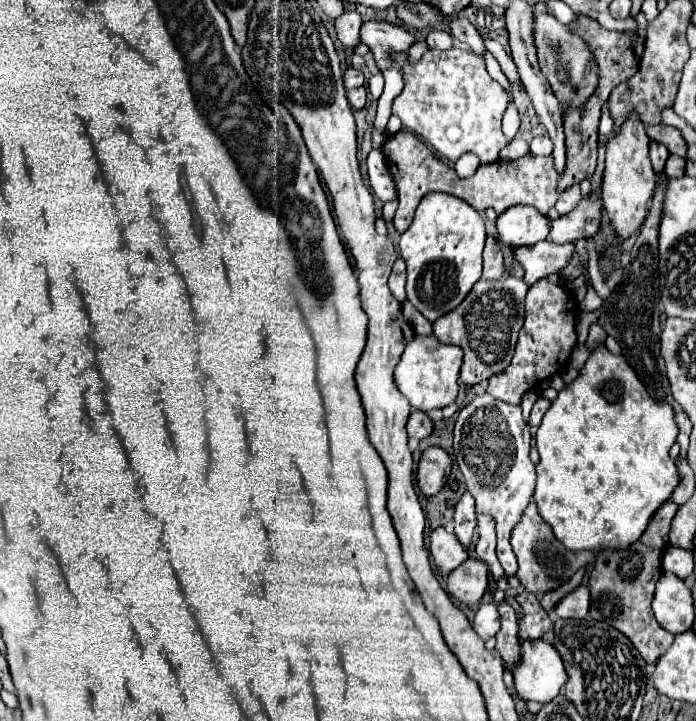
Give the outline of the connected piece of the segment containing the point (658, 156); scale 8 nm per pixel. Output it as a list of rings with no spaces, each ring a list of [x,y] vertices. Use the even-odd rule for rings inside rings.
[[[650,143],[650,159],[652,159],[652,167],[656,173],[660,173],[664,169],[668,155],[670,153],[666,151],[666,147],[662,143]]]

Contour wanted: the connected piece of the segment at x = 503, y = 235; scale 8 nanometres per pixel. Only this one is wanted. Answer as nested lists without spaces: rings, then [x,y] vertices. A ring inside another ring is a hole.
[[[510,207],[496,219],[498,239],[504,245],[520,247],[520,245],[534,245],[548,237],[550,225],[548,219],[536,211],[534,207]]]

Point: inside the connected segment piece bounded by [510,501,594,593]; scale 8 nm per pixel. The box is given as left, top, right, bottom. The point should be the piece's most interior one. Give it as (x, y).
(543, 563)

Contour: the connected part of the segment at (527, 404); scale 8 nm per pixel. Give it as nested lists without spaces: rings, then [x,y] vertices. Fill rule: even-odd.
[[[526,391],[526,395],[522,397],[522,403],[520,403],[520,407],[522,407],[522,415],[524,415],[524,419],[528,421],[528,417],[530,417],[530,409],[532,409],[532,405],[536,403],[536,399],[538,399],[538,393],[536,391]]]

